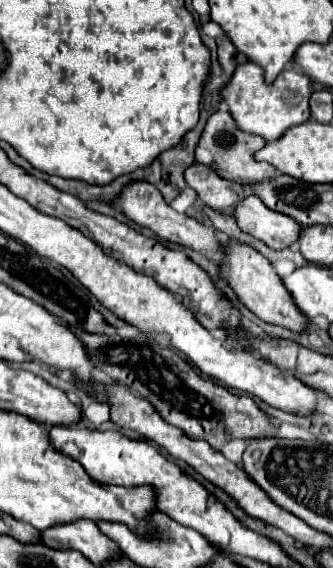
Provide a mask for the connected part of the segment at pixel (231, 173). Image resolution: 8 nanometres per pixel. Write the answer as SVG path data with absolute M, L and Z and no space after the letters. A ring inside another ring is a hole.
M214 112L210 118L208 118L208 124L204 128L204 134L200 138L200 144L196 148L196 162L204 164L204 166L210 166L218 176L226 178L226 180L234 180L234 182L240 182L242 186L250 186L250 184L260 184L264 180L274 180L278 178L278 170L270 164L258 164L254 160L254 154L266 146L266 140L262 136L256 136L256 134L248 134L248 132L242 132L232 114L230 112Z

